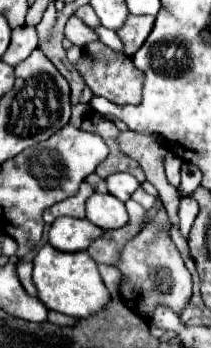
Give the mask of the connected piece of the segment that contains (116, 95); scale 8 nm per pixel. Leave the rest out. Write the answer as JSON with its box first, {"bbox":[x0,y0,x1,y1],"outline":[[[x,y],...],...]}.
{"bbox":[77,42,145,104],"outline":[[[103,42],[85,46],[83,56],[77,64],[77,70],[95,96],[103,96],[115,104],[139,104],[141,102],[141,88],[145,82],[143,72],[133,66],[133,60],[129,56],[113,52]]]}

